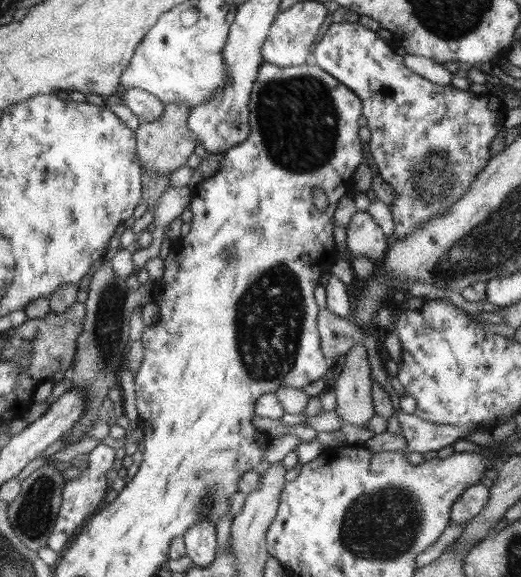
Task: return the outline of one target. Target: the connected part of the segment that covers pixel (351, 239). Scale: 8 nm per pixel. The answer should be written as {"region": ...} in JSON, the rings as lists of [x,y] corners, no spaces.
{"region":[[[357,211],[347,227],[349,257],[365,255],[374,261],[383,259],[389,249],[389,240],[368,211]]]}

